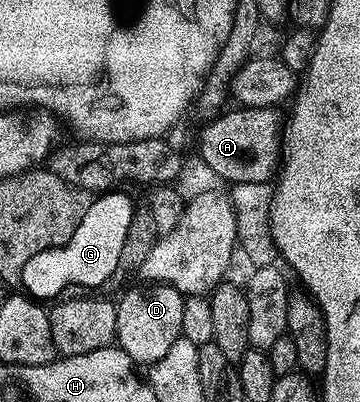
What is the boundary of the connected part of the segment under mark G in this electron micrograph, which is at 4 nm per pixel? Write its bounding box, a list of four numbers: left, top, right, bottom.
[25,191,134,294]

